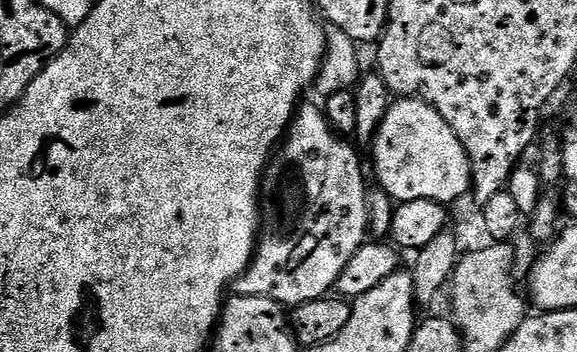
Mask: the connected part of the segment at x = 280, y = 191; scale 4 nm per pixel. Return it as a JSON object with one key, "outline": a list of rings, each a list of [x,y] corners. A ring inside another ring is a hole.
{"outline":[[[304,103],[297,108],[282,144],[264,171],[262,232],[251,265],[234,283],[239,296],[274,299],[279,305],[295,307],[319,301],[335,290],[346,265],[369,240],[368,229],[370,233],[370,188],[360,157],[348,141],[332,128],[321,106]]]}

